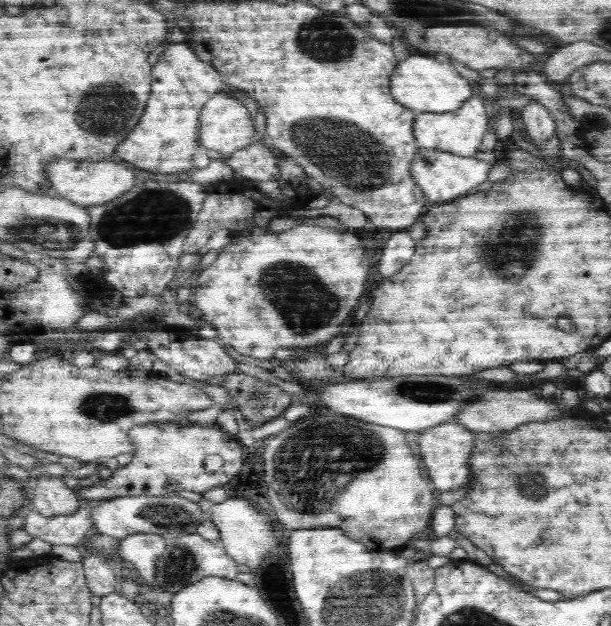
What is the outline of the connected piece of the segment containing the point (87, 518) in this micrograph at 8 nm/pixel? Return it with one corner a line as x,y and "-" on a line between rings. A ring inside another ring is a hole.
84,503
74,514
68,516
44,517
37,511
29,510
23,528
34,538
37,537
56,546
80,546
94,533
93,508

